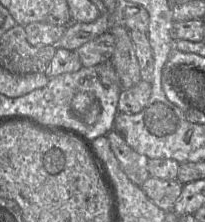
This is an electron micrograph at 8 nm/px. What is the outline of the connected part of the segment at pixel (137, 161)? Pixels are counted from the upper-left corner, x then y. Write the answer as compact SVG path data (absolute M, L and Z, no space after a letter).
M115 129L106 137L123 172L131 182L141 187L150 176L147 170L149 158L134 151Z

